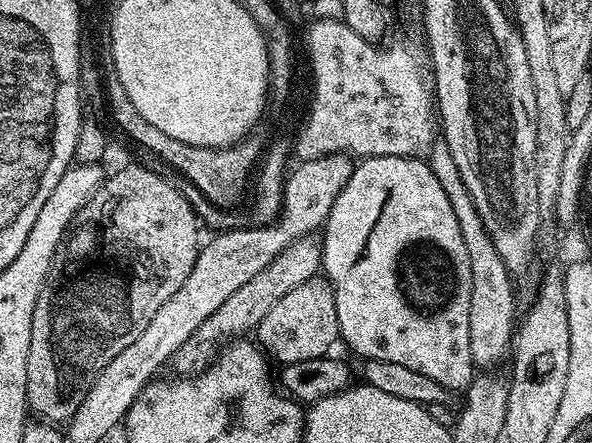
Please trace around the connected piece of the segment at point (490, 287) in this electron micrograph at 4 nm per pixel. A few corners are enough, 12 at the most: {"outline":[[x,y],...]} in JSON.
{"outline":[[448,146],[427,163],[471,258],[471,358],[493,370],[513,347],[514,277]]}

